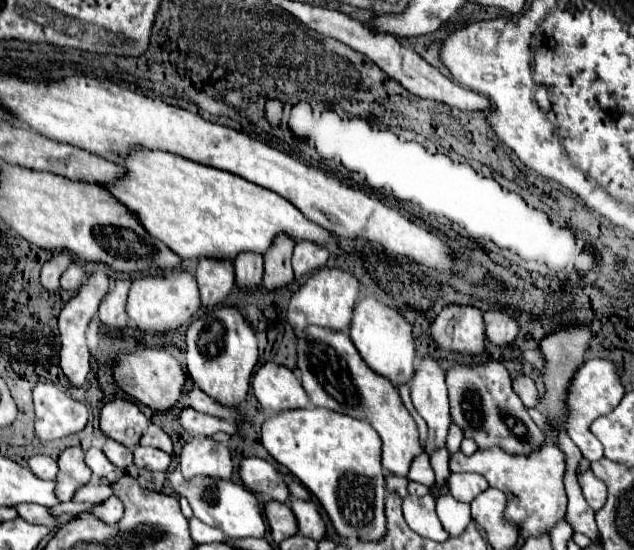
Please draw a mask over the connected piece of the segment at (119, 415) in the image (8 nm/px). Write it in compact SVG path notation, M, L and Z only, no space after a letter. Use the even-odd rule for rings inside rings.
M130 399L110 401L100 411L100 429L104 431L104 435L126 447L138 445L148 425L150 421L146 419L146 415Z

